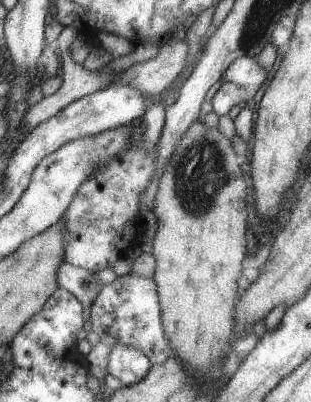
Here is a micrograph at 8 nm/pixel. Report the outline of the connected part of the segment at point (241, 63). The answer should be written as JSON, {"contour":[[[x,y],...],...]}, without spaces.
{"contour":[[[242,56],[236,58],[221,75],[221,81],[235,83],[239,86],[256,89],[266,78],[264,69],[257,63],[256,57]]]}

